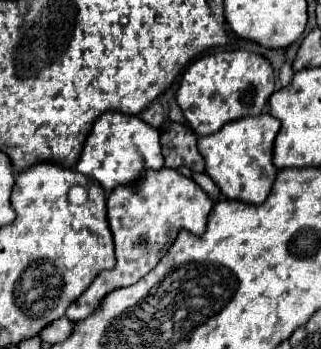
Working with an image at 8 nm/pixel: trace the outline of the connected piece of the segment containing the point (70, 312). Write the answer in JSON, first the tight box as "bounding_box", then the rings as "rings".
{"bounding_box":[66,168,212,322],"rings":[[[168,168],[156,172],[150,170],[136,186],[116,188],[112,194],[108,194],[106,210],[116,248],[116,268],[100,272],[92,286],[66,310],[66,316],[72,322],[84,320],[98,310],[104,296],[108,296],[112,290],[136,284],[142,276],[154,270],[158,260],[170,250],[178,230],[190,230],[194,234],[202,234],[206,230],[212,206],[212,198],[192,178],[186,178],[178,170]]]}

